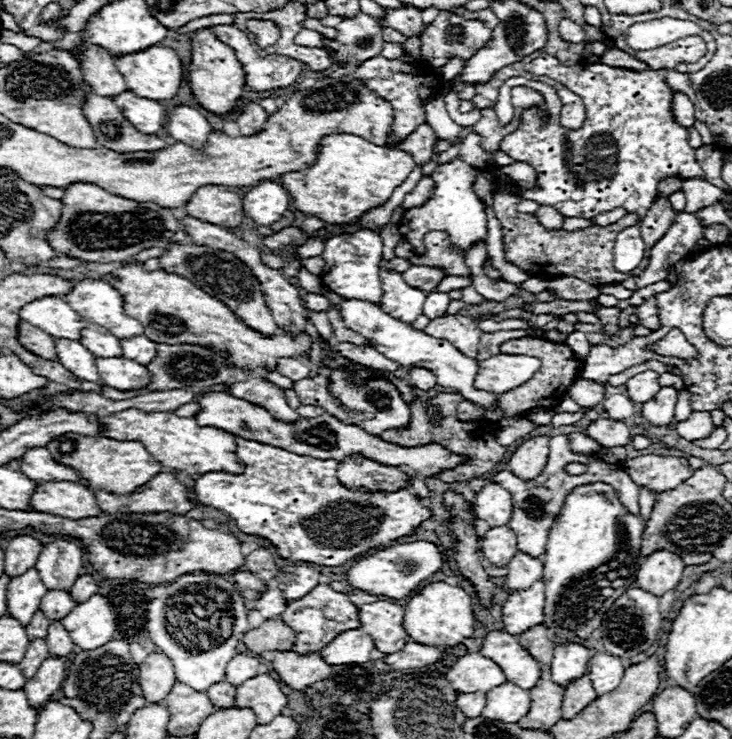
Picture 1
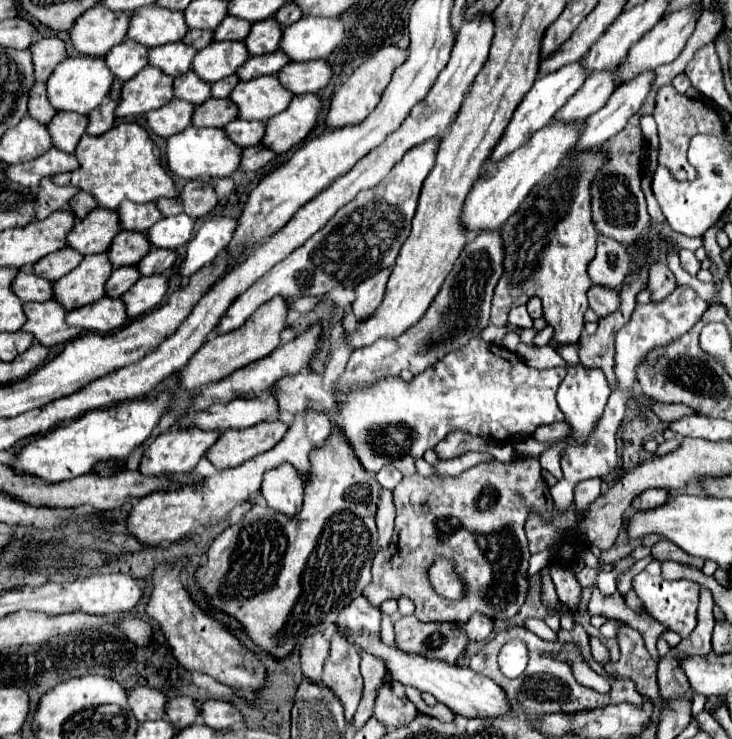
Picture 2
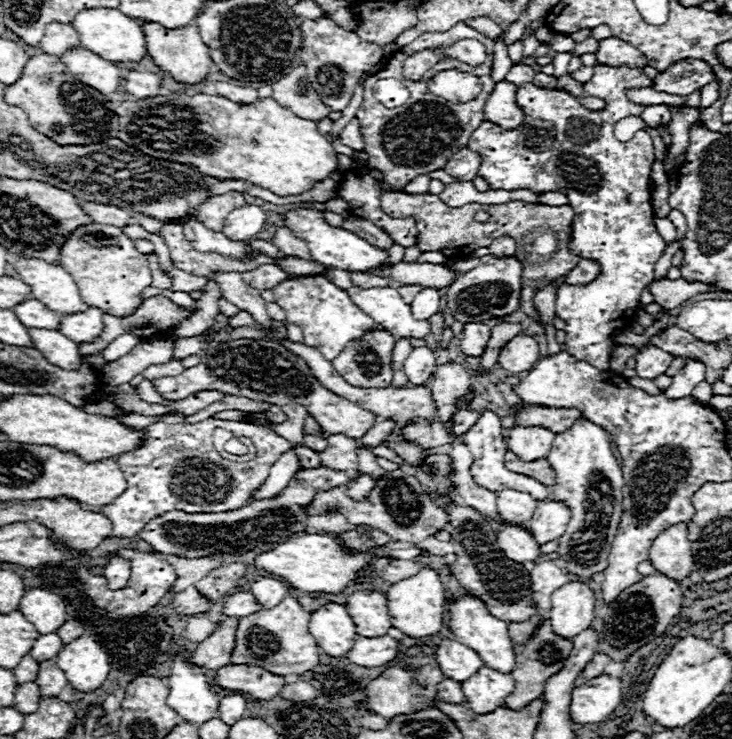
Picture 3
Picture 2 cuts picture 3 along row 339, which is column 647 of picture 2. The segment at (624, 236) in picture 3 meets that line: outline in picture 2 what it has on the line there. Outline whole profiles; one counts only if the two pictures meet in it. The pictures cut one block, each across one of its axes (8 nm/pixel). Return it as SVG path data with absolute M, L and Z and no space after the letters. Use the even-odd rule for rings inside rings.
M654 560L640 574L634 576L632 582L636 594L640 596L644 610L658 620L666 630L676 632L680 638L686 638L696 628L696 608L698 608L698 590L700 586L692 580L664 580L660 574L660 562Z

